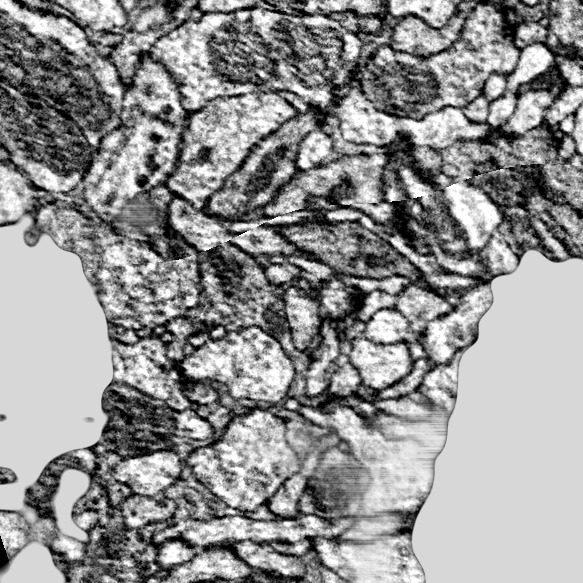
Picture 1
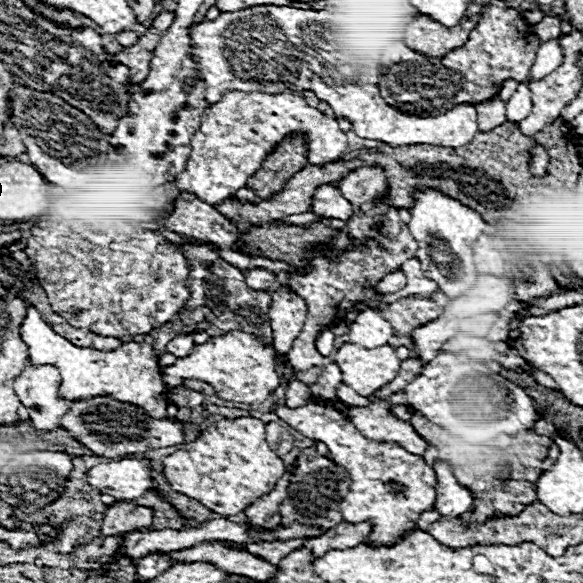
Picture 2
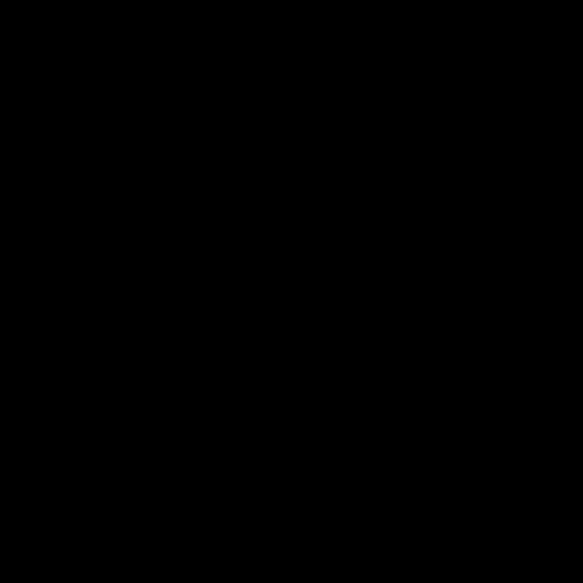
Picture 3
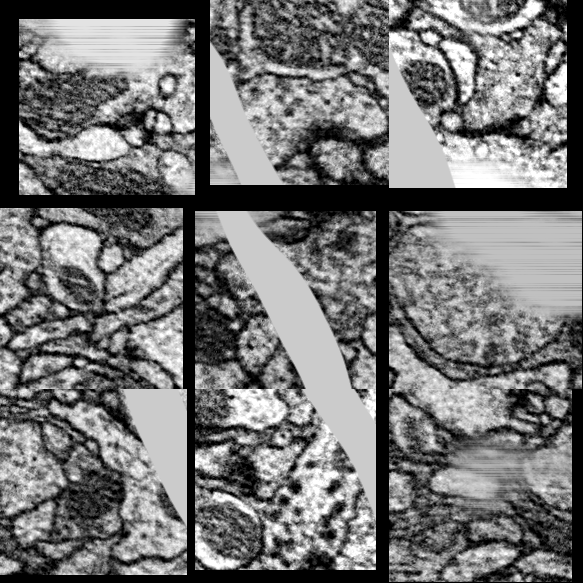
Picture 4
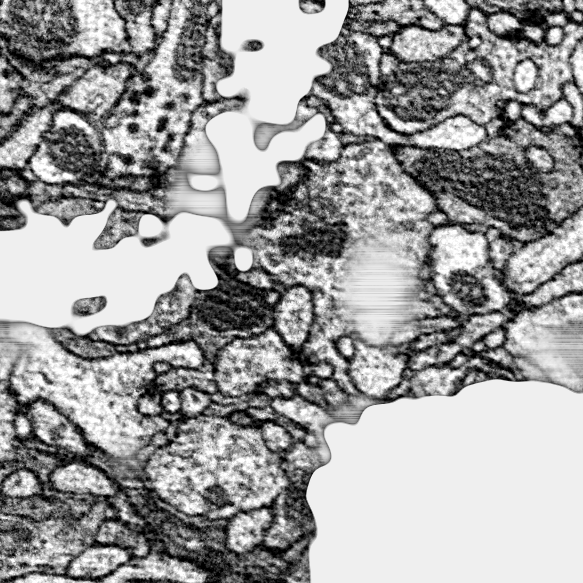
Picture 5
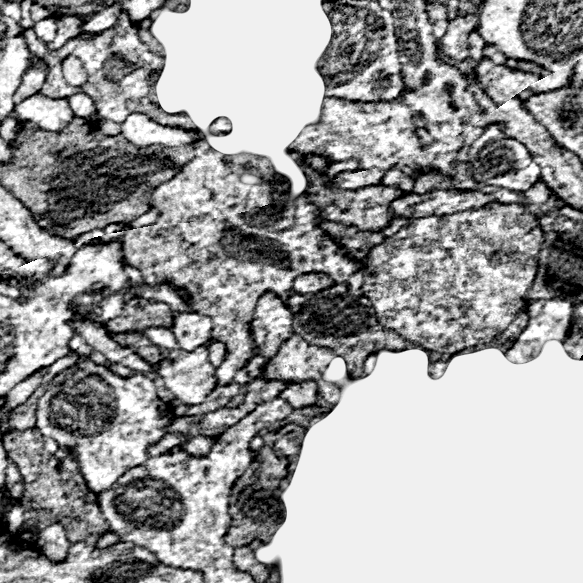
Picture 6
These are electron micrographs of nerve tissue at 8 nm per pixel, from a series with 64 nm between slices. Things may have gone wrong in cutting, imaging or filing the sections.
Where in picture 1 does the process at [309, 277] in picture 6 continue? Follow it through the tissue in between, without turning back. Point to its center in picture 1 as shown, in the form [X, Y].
[279, 274]

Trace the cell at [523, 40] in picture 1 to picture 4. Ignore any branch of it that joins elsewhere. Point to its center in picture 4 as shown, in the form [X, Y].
[190, 36]

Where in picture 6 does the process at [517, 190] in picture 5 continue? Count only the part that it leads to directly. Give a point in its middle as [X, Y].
[103, 187]

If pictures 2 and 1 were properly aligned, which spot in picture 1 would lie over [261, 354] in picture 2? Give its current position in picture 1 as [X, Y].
[278, 350]

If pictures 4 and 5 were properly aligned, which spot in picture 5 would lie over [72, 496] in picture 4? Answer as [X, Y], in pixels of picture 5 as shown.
[292, 495]

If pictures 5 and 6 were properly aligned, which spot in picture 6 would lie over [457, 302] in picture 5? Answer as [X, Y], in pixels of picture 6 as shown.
[109, 308]

